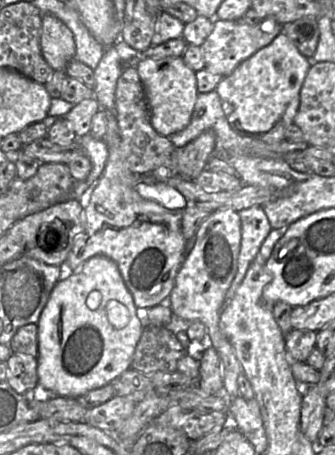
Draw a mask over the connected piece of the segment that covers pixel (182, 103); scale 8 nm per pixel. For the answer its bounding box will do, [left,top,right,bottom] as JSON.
[136,56,198,137]

